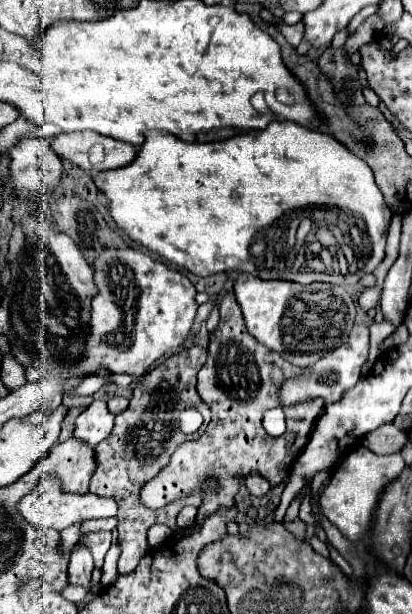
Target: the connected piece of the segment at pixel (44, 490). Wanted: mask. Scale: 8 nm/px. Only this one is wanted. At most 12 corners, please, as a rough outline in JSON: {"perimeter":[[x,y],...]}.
{"perimeter":[[45,475],[17,509],[39,529],[116,517],[113,499],[63,493]]}

